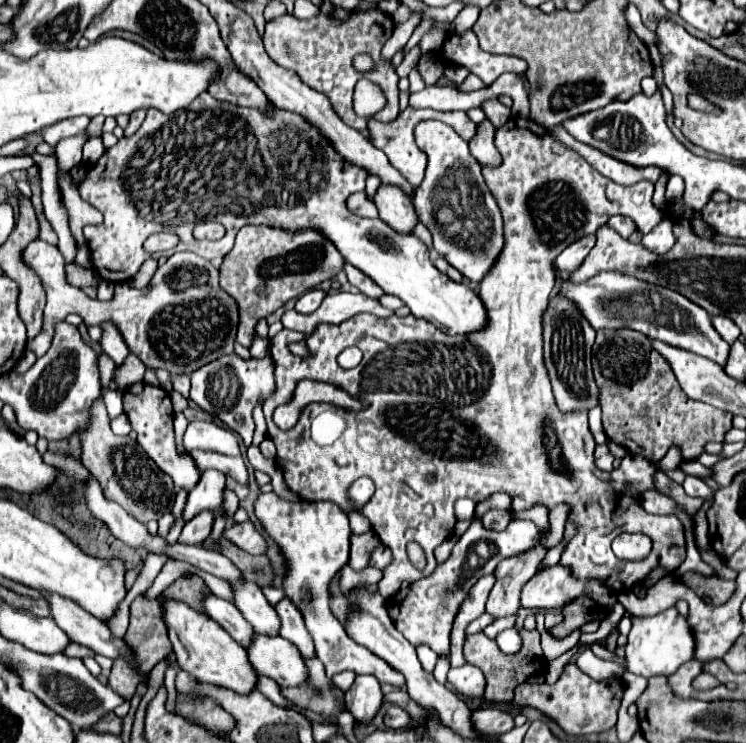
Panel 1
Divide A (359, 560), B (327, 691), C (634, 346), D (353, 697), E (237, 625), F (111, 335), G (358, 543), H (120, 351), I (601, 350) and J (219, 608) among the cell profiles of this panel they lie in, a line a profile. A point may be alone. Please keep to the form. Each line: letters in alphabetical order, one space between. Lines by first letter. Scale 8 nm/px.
A G
B
C I
D
E J
F H

